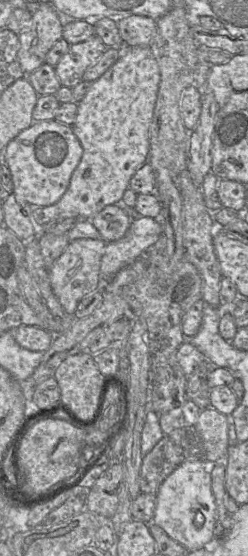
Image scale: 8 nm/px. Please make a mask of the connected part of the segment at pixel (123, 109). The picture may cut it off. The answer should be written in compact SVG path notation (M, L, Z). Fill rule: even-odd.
M123 46L120 58L91 83L84 98L77 103L77 117L72 125L83 147L82 158L60 200L51 206L33 208L37 227L57 217L91 220L106 206L122 199L132 176L149 159L149 129L159 83L159 65L149 46Z

